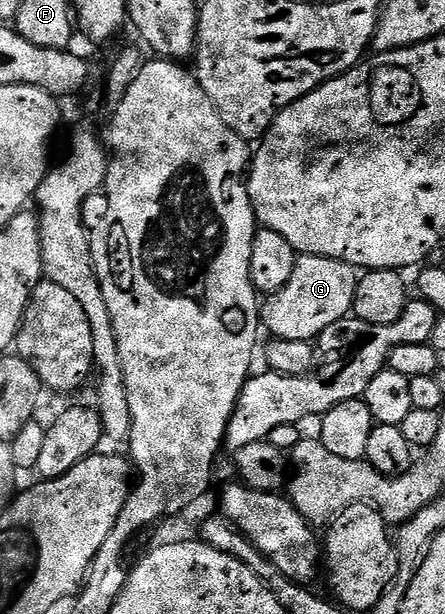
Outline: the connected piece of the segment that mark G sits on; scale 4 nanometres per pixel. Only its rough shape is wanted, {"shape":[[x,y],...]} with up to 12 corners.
{"shape":[[297,256],[263,328],[315,342],[352,313],[358,270]]}

